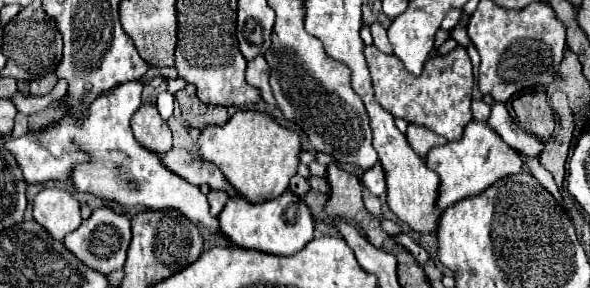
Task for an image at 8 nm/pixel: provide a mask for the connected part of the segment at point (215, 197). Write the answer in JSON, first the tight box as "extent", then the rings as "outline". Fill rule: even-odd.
{"extent":[207,189,229,217],"outline":[[[211,189],[211,193],[207,195],[207,199],[209,199],[209,205],[211,205],[211,215],[213,215],[213,217],[217,217],[217,215],[223,211],[223,207],[225,207],[225,203],[227,203],[229,195],[227,195],[225,191]]]}

